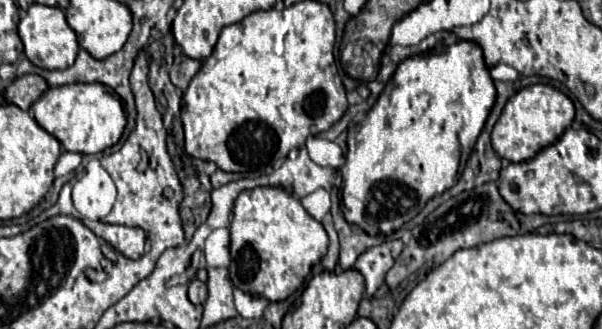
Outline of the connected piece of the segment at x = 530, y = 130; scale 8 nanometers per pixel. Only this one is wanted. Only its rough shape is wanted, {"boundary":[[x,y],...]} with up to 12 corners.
{"boundary":[[548,84],[508,100],[492,130],[500,158],[524,162],[572,124],[574,104]]}

